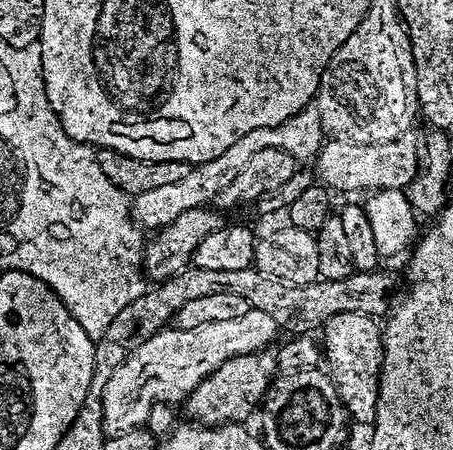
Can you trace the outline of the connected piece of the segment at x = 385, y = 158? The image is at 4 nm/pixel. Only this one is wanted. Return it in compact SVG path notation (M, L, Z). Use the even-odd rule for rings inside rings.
M409 131L392 141L378 143L354 143L339 139L325 140L314 158L314 173L329 190L341 189L352 193L355 189L403 189L416 177L420 170L422 149L416 146L415 132Z

